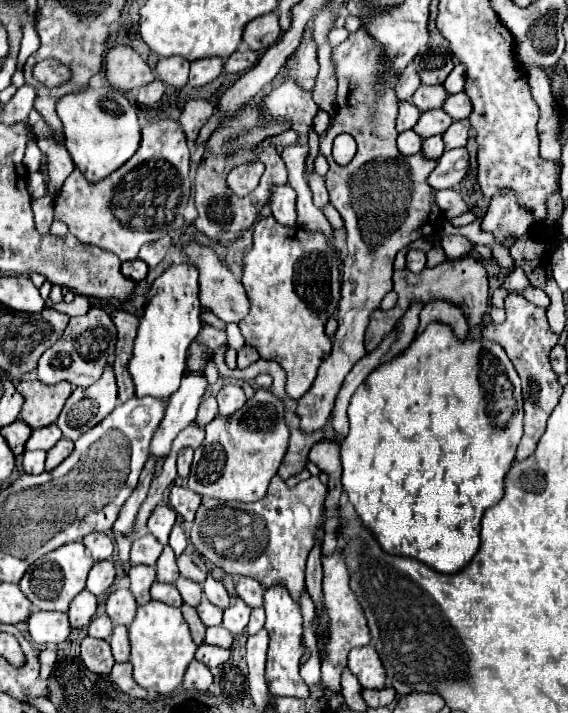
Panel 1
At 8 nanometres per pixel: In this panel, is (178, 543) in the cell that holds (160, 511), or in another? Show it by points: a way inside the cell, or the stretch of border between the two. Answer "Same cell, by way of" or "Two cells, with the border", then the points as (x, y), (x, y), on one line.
Two cells, with the border (168, 545), (169, 535), (171, 534), (172, 528), (178, 523)

